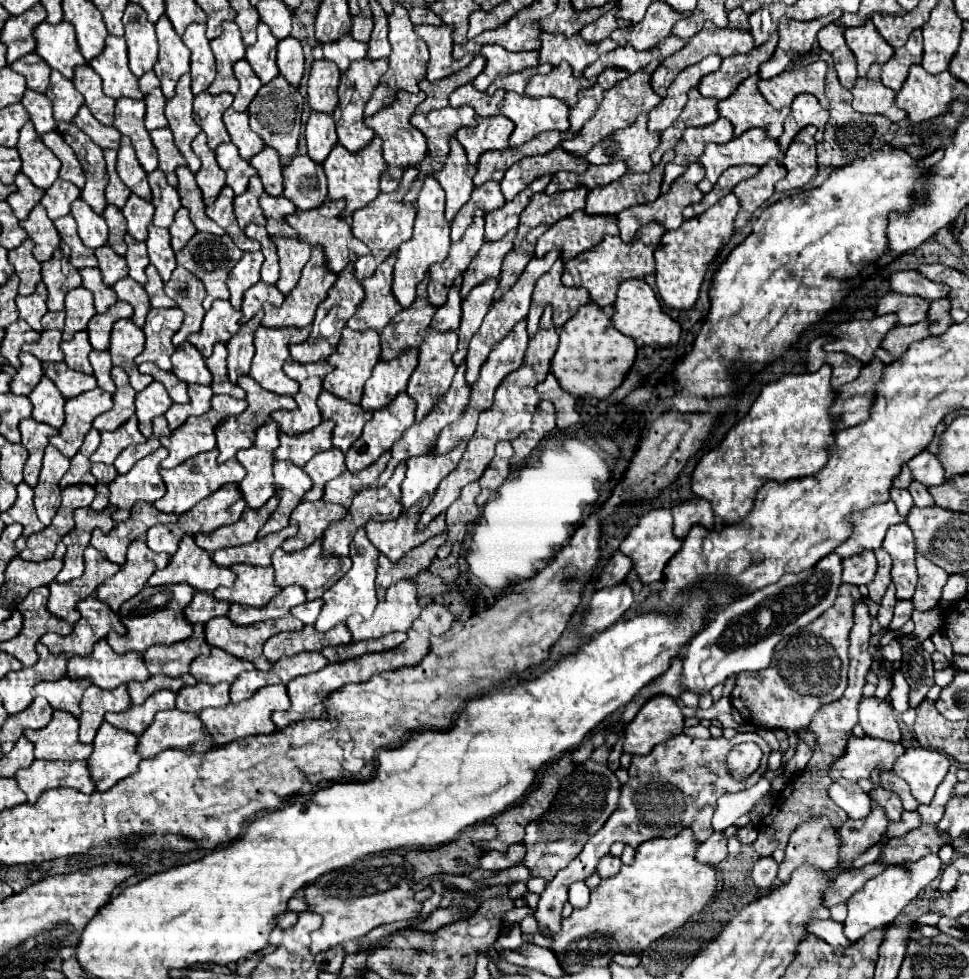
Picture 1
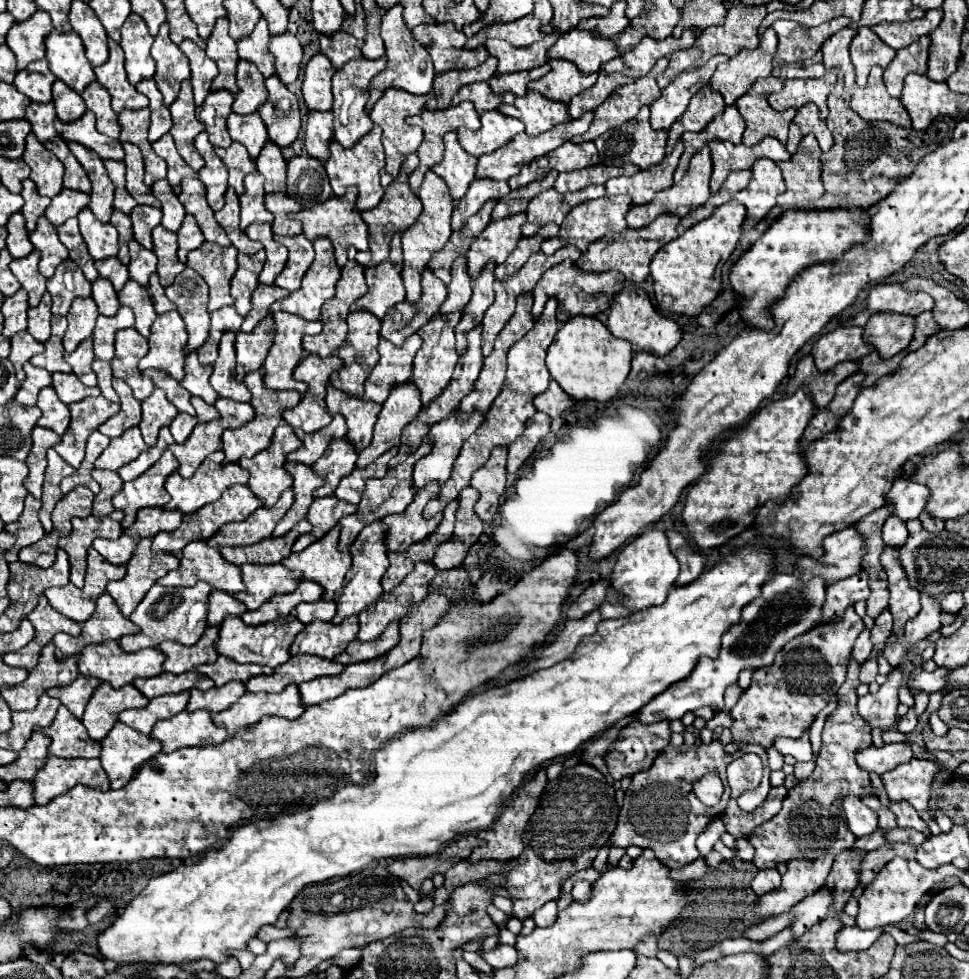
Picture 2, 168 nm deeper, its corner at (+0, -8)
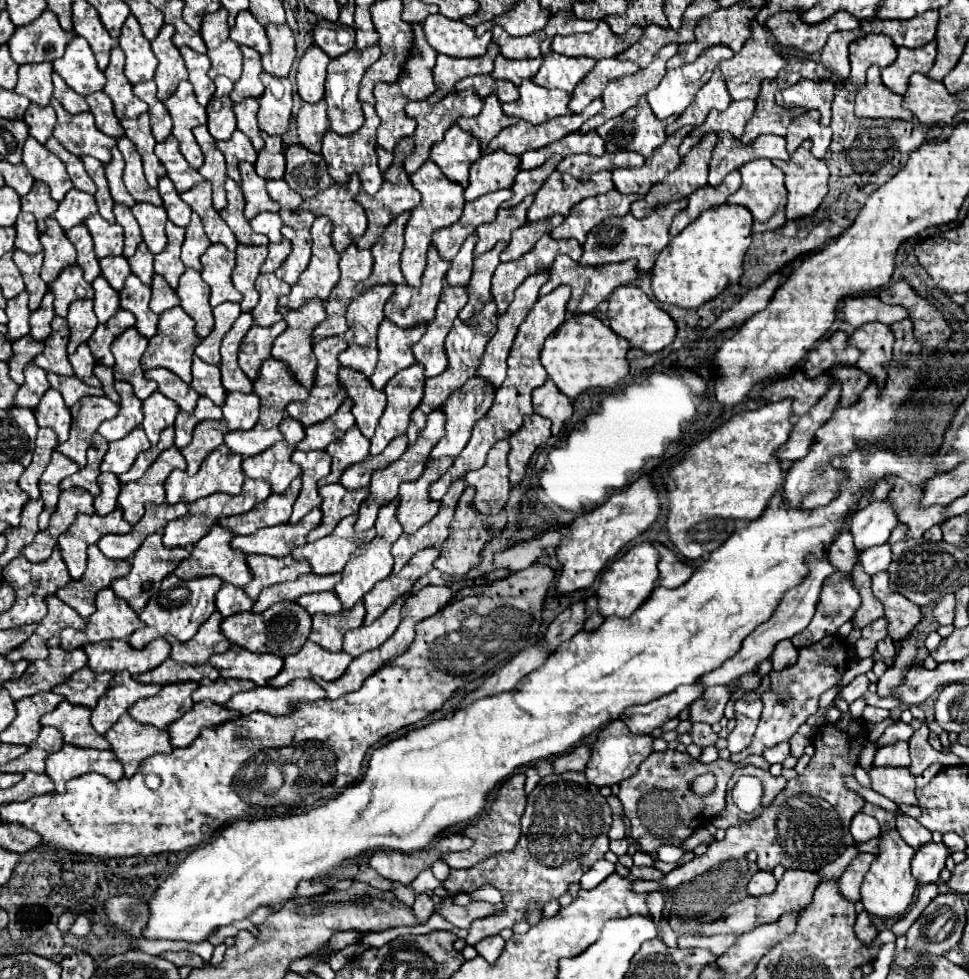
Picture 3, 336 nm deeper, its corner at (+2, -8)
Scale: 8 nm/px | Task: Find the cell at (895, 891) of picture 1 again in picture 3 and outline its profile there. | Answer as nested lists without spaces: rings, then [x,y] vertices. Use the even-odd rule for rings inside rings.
[[[897,830],[883,832],[879,836],[879,854],[873,860],[861,884],[861,902],[869,914],[875,914],[881,918],[893,918],[903,914],[909,908],[913,894],[917,890],[917,880],[909,872],[909,862],[913,854],[915,850],[899,836]]]

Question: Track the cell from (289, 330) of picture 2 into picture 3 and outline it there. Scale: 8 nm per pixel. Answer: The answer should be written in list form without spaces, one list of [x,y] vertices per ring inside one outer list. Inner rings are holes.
[[[311,298],[301,308],[287,310],[283,316],[287,320],[287,330],[281,336],[277,336],[271,356],[287,362],[291,366],[291,370],[295,372],[295,376],[299,378],[299,382],[305,384],[305,388],[311,388],[315,382],[315,370],[317,370],[317,360],[313,354],[313,330],[319,322],[325,320],[325,306],[319,298]]]

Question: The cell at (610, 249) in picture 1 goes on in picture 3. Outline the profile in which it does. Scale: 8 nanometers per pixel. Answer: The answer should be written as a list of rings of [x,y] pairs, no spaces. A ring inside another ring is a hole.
[[[687,198],[669,202],[667,206],[661,206],[653,210],[647,218],[607,218],[601,224],[597,224],[583,244],[583,256],[581,264],[609,264],[609,262],[623,262],[629,258],[637,260],[637,268],[641,272],[647,272],[653,268],[659,253],[669,244],[669,226],[677,212],[681,212],[687,206]]]

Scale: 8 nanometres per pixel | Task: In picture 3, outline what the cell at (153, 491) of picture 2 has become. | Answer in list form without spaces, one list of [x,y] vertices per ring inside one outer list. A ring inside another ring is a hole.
[[[177,446],[165,450],[159,454],[159,458],[149,466],[149,470],[143,474],[143,478],[123,484],[119,494],[119,508],[123,510],[125,520],[133,526],[141,520],[145,512],[145,502],[163,504],[165,502],[165,480],[171,474],[171,470],[185,470],[185,458],[181,456],[181,450]]]

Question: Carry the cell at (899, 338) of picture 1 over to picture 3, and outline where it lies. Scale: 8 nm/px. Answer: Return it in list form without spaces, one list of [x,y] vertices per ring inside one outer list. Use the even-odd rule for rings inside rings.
[[[831,368],[829,376],[835,378],[835,380],[841,380],[843,392],[841,392],[839,406],[851,406],[851,404],[855,404],[859,400],[861,392],[869,384],[869,376],[865,372],[861,374],[857,368]]]

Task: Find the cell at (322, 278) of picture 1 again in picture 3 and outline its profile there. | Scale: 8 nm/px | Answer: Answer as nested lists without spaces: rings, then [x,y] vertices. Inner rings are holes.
[[[319,216],[311,226],[313,256],[307,270],[291,286],[291,294],[281,300],[281,306],[299,308],[309,298],[327,300],[333,286],[339,282],[339,252],[331,244],[333,224],[327,216]]]

